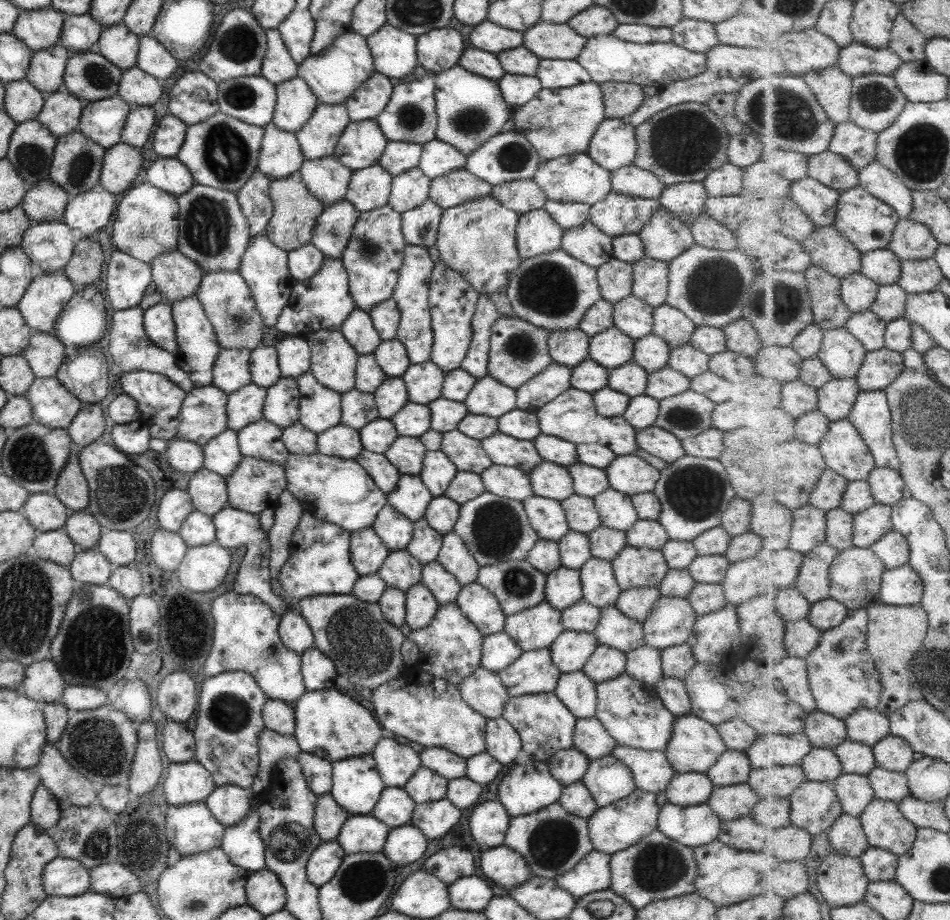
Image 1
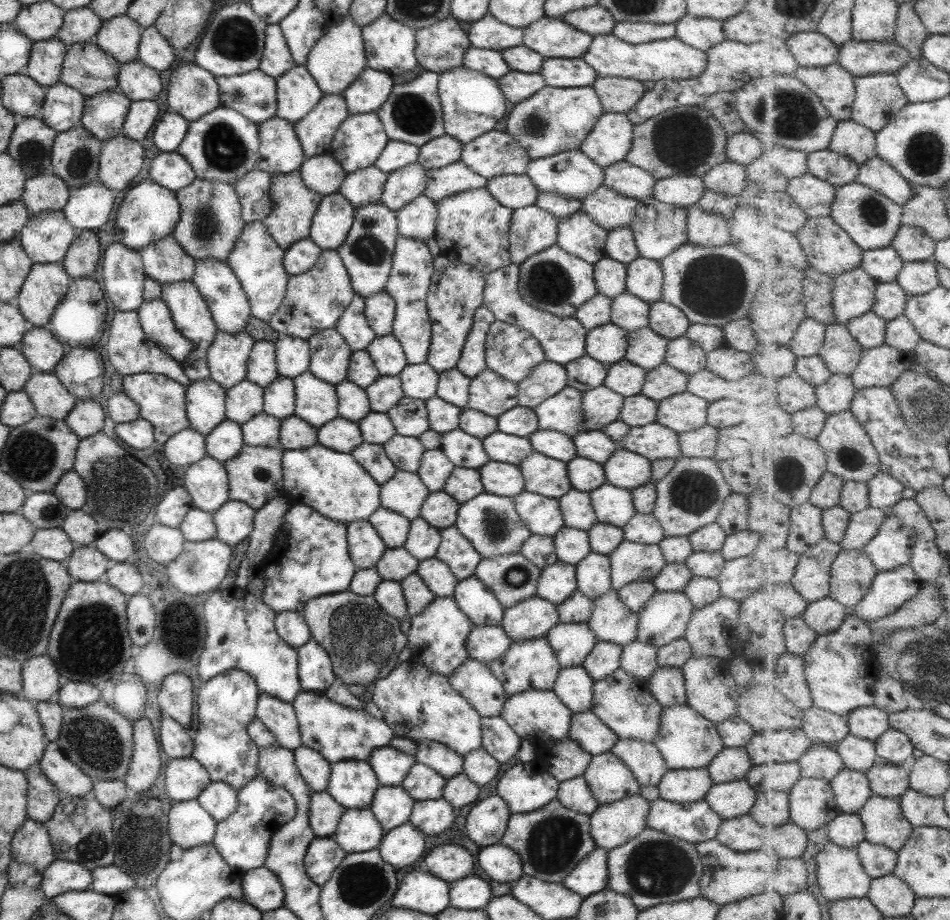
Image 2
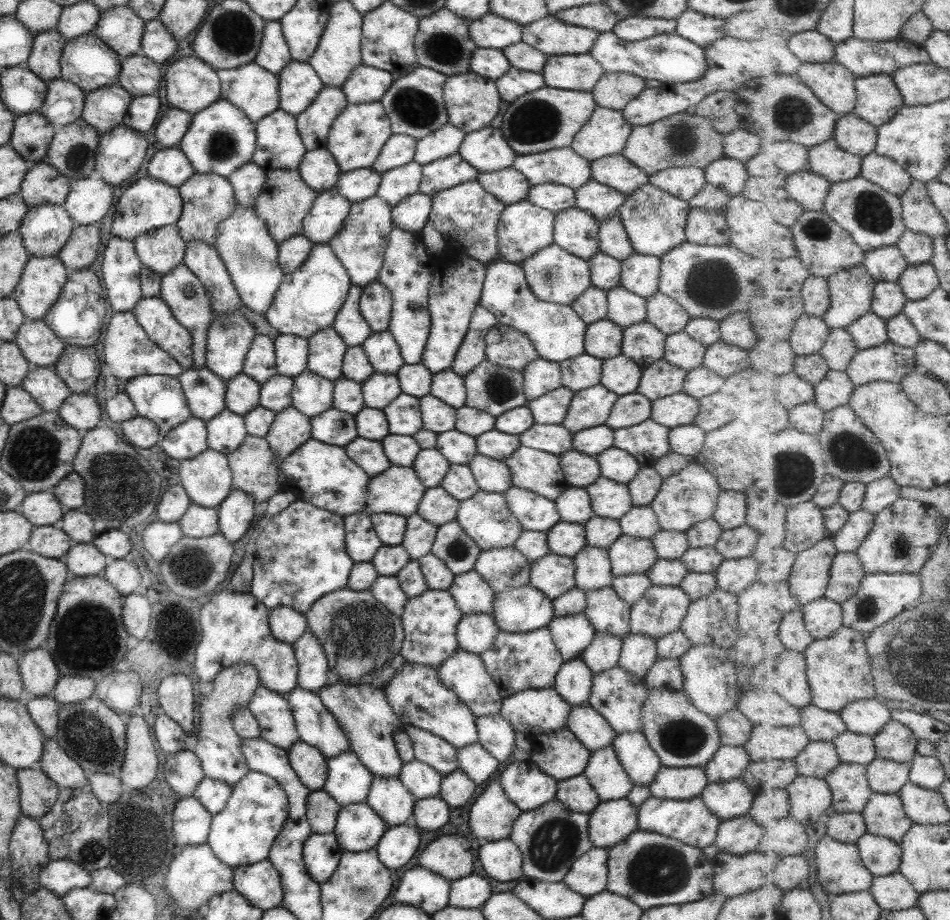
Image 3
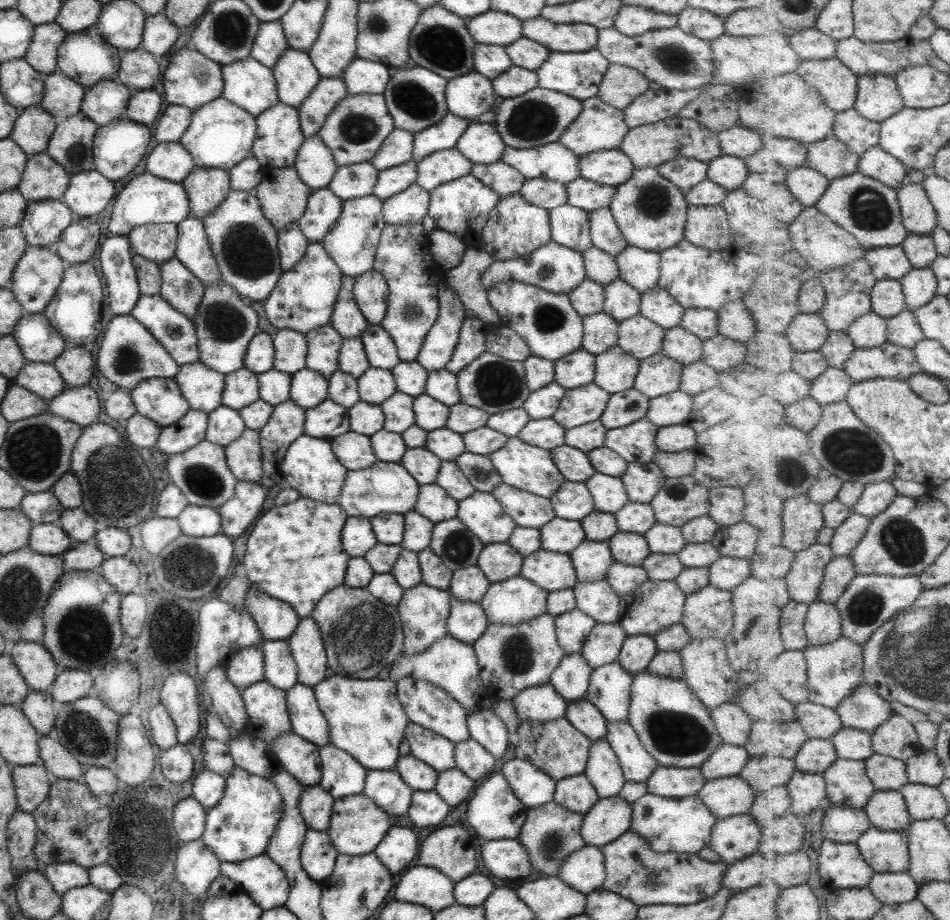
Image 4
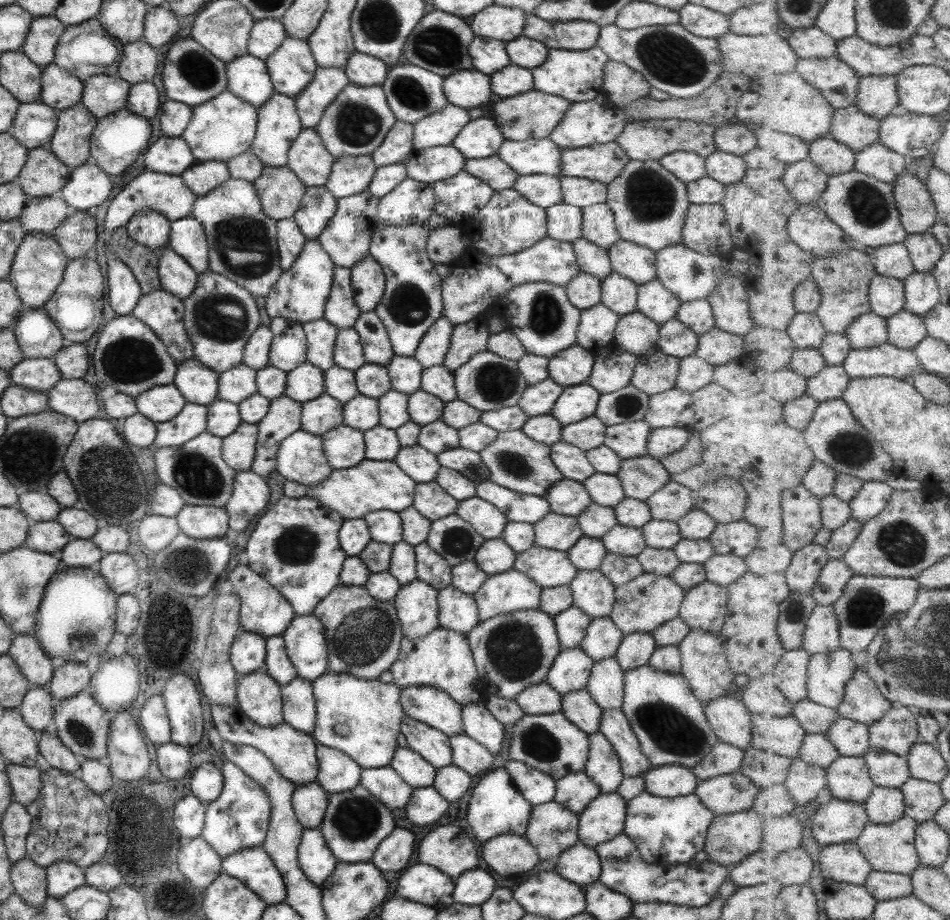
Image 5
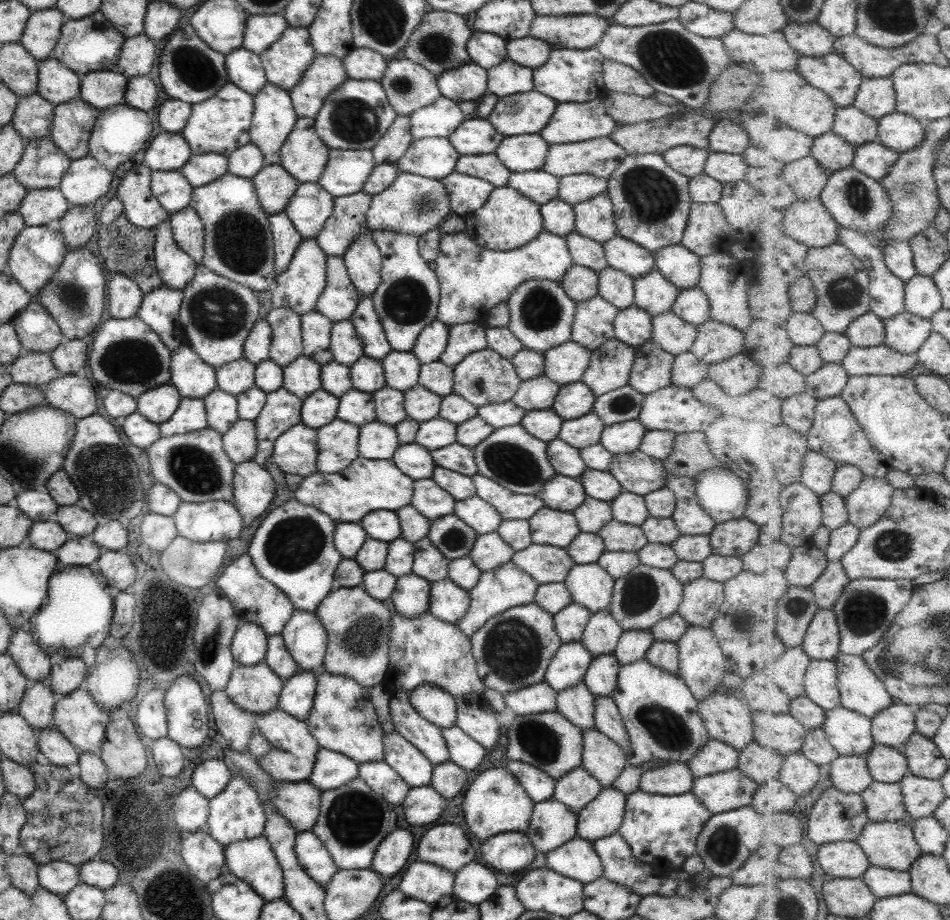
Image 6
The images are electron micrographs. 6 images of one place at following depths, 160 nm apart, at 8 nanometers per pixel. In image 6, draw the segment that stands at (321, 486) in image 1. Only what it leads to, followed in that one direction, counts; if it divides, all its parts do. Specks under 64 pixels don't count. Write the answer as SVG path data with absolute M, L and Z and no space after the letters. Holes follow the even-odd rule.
M299 423L273 443L272 460L284 474L307 477L316 471L316 430Z

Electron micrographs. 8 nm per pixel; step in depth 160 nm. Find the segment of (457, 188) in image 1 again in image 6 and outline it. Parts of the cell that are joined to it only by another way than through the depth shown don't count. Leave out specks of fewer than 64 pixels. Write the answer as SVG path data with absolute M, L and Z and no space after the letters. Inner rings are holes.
M420 138L409 143L403 156L394 165L398 172L442 179L453 173L459 156L447 138Z

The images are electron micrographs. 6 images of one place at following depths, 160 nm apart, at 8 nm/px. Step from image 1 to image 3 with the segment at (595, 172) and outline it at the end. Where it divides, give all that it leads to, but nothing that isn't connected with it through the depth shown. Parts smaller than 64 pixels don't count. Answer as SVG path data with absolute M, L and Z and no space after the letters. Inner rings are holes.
M571 147L545 150L538 154L516 155L511 167L523 174L530 186L554 183L575 190L591 180L589 163L575 154Z

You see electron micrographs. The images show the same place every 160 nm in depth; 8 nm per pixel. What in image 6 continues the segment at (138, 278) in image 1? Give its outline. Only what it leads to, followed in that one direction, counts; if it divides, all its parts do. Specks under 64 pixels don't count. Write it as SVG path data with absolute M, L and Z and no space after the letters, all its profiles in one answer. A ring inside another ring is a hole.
M121 273L111 274L107 282L107 300L111 318L135 317L143 298L143 293L136 286L136 282Z

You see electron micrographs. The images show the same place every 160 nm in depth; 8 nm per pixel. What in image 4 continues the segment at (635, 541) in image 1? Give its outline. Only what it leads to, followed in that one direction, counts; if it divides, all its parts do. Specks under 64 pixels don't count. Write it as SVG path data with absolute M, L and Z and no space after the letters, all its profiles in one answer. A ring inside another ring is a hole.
M628 501L613 515L616 518L617 528L621 532L642 535L656 523L654 512L649 503L639 504Z

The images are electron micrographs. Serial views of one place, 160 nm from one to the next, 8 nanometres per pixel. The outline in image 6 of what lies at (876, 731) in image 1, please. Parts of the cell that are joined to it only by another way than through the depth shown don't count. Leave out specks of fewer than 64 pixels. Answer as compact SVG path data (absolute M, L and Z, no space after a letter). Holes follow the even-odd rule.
M841 652L834 661L838 666L843 707L874 720L877 714L895 704L894 696L867 665L863 656Z

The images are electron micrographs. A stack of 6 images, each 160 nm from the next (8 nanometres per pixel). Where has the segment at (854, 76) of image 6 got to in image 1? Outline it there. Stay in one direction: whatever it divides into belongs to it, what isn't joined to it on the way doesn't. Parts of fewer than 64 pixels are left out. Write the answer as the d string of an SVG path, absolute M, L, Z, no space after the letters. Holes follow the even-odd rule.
M838 66L813 71L803 77L833 122L841 124L850 120L854 77Z

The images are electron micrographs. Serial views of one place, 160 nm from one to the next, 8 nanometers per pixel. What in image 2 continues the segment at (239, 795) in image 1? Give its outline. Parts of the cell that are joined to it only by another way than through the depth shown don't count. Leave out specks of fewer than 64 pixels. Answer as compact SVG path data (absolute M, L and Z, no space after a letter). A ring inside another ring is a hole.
M209 782L196 800L216 823L231 816L237 808L236 791L223 782Z

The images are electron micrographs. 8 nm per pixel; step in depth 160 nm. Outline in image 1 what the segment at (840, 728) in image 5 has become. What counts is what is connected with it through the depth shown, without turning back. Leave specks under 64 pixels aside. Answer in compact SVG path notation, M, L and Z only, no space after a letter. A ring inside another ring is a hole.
M847 739L834 751L842 762L844 773L869 775L877 766L874 747Z

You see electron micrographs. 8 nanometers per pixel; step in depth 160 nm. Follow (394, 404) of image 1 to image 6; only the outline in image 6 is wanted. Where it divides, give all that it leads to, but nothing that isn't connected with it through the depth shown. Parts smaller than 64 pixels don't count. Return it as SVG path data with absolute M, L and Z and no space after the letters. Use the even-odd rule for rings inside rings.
M362 354L348 367L353 389L369 394L385 387L384 372L379 361Z

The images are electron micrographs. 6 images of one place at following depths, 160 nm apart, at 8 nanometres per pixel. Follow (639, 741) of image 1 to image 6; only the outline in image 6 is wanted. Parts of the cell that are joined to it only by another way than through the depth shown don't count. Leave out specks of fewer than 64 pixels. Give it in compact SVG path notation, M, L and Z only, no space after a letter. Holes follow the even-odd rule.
M612 654L593 657L585 671L582 684L594 696L610 696L615 688L619 668L620 665Z

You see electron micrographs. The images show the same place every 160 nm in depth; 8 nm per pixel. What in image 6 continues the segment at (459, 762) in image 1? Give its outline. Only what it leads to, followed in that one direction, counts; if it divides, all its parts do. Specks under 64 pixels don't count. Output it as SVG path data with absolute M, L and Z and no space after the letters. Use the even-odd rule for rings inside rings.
M397 689L389 699L389 715L394 731L410 742L432 765L448 760L441 729L425 721L409 705L408 692Z

